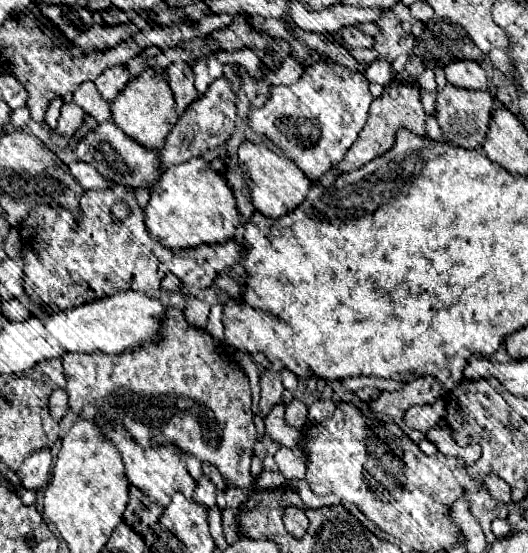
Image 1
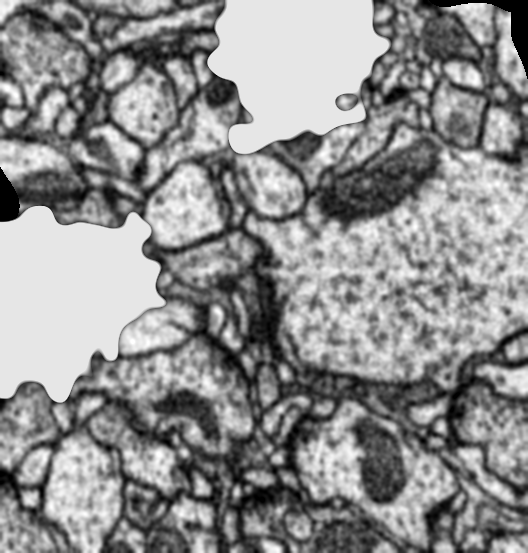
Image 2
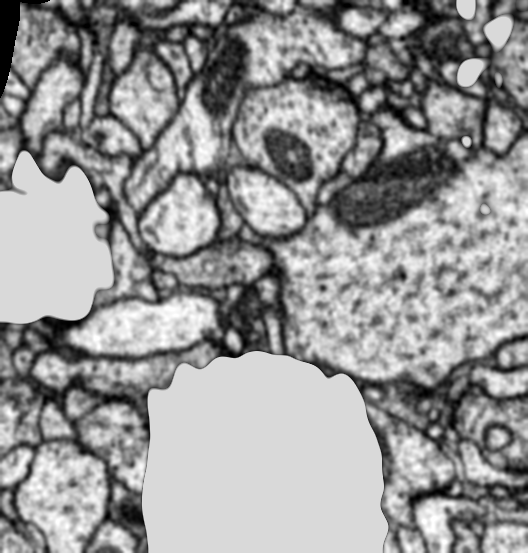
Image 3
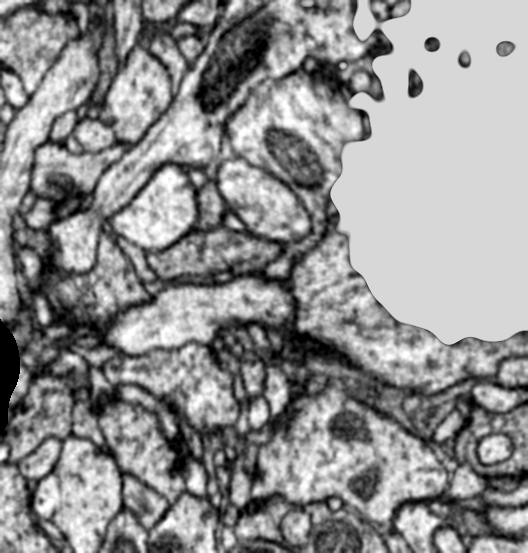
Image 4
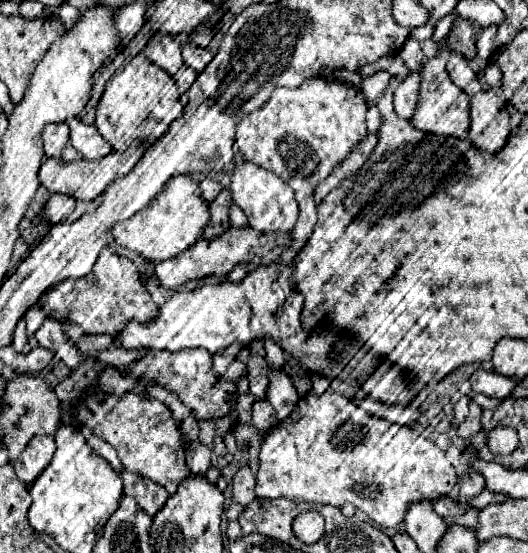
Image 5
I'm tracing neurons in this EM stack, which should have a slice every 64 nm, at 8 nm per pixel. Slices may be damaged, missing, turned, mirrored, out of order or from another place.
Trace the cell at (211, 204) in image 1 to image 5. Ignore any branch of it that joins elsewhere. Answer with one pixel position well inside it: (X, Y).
(174, 222)

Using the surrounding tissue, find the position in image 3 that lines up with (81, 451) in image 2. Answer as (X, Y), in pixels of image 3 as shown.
(64, 454)

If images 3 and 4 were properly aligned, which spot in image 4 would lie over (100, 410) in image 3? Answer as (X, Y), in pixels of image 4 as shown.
(117, 408)

